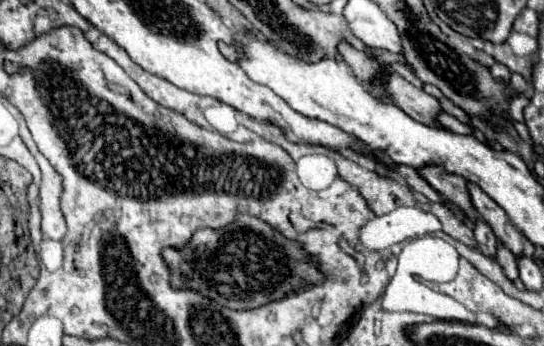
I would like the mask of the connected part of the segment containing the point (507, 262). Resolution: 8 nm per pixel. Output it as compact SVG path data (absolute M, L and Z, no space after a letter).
M497 241L497 263L503 267L505 275L515 281L519 277L517 273L517 263L515 263L515 255L511 255L511 251L507 251L507 247L503 247L503 243Z

